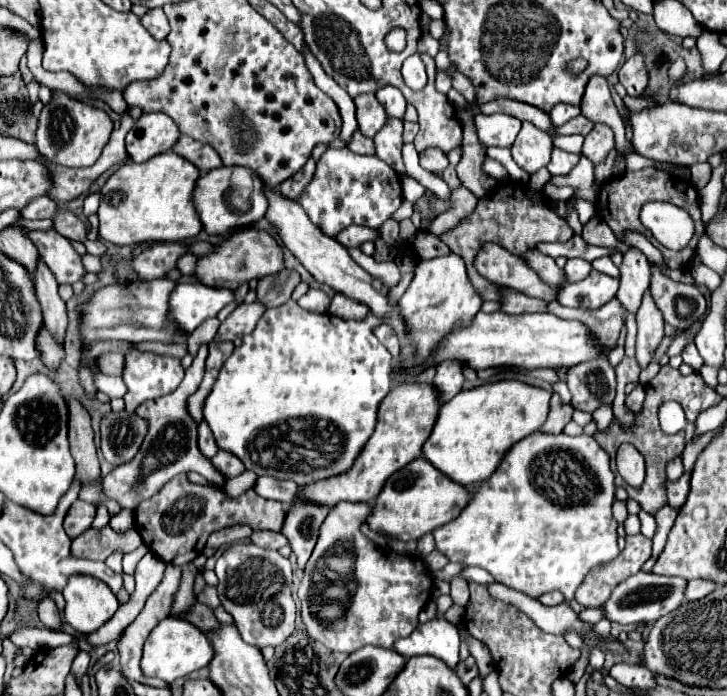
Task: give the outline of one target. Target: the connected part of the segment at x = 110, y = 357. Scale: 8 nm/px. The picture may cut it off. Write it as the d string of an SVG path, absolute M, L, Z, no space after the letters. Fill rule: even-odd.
M104 354L104 362L100 362L100 370L108 376L122 376L124 372L124 356L122 354Z

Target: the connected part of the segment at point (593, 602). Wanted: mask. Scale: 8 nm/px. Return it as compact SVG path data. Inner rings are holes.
M626 536L624 550L612 562L596 566L586 576L586 582L582 582L576 590L576 600L586 608L602 606L620 582L634 576L642 568L642 564L650 558L650 550L652 542L646 536Z

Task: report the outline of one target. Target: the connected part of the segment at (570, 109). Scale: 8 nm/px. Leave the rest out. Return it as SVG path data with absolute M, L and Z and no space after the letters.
M564 102L556 104L556 106L550 110L550 118L554 118L556 126L566 124L568 120L572 120L572 118L578 116L578 114L580 114L580 108L578 108L578 106L570 106L570 104L564 104Z

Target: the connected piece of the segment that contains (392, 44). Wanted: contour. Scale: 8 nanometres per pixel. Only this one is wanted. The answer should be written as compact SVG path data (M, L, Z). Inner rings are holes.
M394 28L386 34L386 46L392 52L402 52L406 48L406 32L402 28Z

